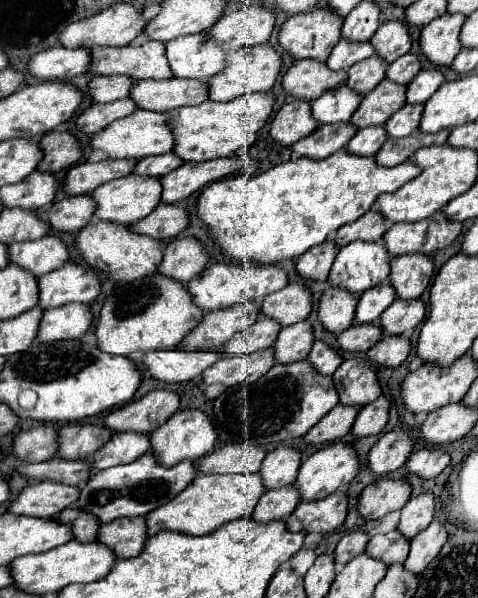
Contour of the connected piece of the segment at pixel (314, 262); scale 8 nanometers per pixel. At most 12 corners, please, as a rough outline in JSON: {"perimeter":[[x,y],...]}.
{"perimeter":[[326,239],[296,259],[296,273],[326,281],[338,249]]}

